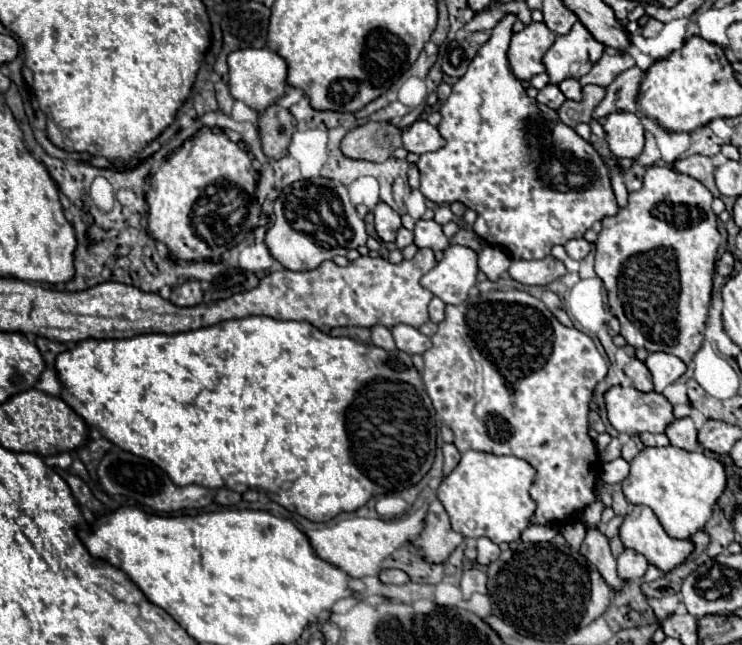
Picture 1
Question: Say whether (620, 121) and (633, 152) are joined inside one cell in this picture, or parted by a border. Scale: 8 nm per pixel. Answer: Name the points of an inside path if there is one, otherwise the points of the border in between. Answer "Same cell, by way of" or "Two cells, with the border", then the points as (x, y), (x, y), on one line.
Same cell, by way of (626, 137)

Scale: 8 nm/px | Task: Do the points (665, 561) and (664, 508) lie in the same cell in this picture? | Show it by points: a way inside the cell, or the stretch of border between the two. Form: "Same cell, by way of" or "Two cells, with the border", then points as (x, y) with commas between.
Two cells, with the border (631, 506), (645, 505), (651, 508), (659, 519), (661, 526), (663, 526), (663, 530), (671, 538), (690, 539)

